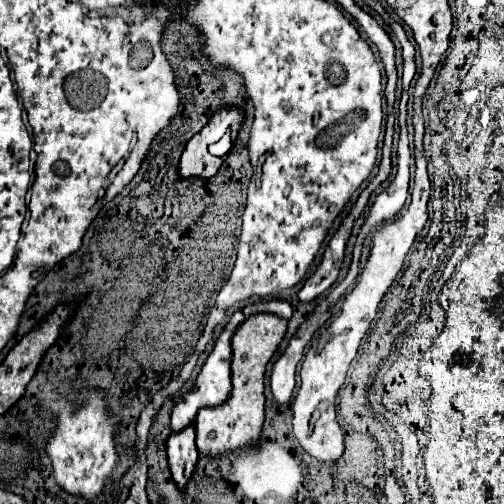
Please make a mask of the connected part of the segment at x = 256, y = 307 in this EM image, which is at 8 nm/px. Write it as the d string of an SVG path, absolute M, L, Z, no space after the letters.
M268 300L268 302L256 302L250 304L242 310L246 316L254 316L258 312L266 312L266 314L274 314L278 318L290 320L292 318L292 306L286 300Z

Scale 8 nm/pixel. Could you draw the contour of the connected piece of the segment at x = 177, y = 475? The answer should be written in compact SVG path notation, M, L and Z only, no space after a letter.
M194 426L186 428L186 432L174 432L166 446L168 446L168 464L172 478L180 492L186 490L198 462L198 448L196 448L196 434Z

